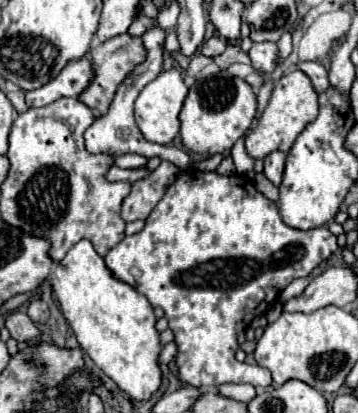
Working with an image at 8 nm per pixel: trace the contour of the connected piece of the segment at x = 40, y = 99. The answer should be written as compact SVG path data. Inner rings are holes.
M86 54L80 60L70 60L64 70L44 84L38 90L26 92L26 104L28 106L46 106L62 96L72 96L78 98L94 80L94 66L92 66L92 56Z

